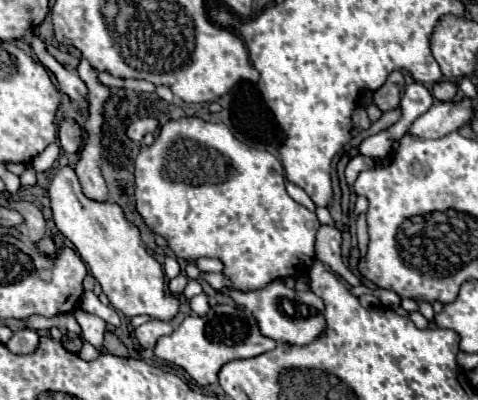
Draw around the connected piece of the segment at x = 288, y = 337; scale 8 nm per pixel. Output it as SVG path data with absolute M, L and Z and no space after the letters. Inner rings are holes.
M274 281L266 289L248 291L248 293L222 287L220 293L234 299L236 305L242 305L248 311L252 311L252 315L260 327L260 333L274 341L282 341L282 343L290 343L290 345L308 345L326 327L322 299L318 295L314 295L312 291L288 289L282 281Z

